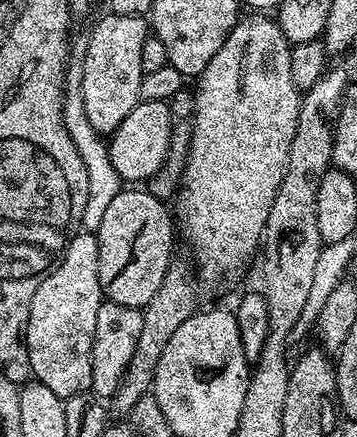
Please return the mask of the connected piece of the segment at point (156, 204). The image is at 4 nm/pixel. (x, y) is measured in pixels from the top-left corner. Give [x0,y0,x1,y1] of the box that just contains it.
[97,189,175,309]

